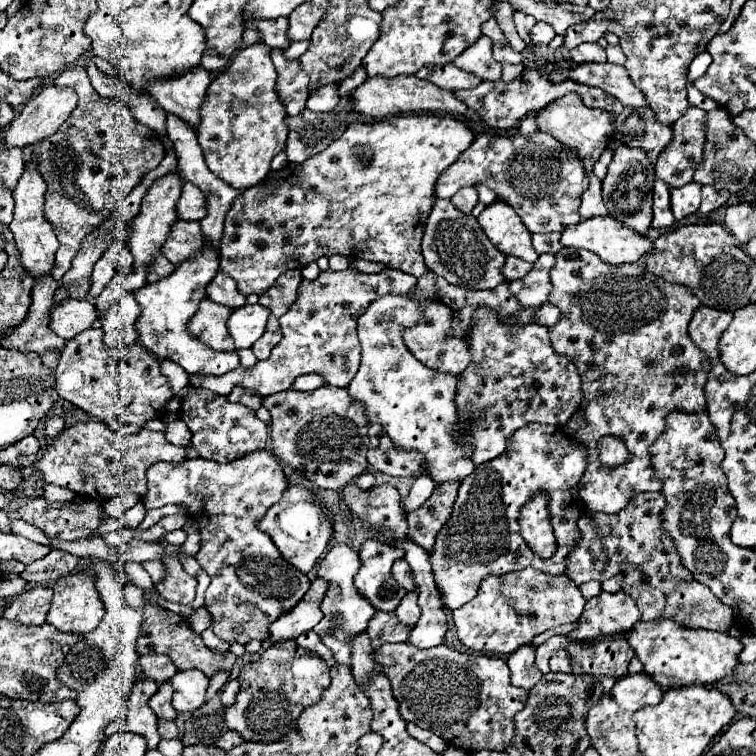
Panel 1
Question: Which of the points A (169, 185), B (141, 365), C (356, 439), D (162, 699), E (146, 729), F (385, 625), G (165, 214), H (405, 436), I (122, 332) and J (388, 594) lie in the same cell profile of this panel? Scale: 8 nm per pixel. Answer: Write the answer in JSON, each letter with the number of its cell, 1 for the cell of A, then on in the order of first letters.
{"A":1,"B":2,"C":3,"D":4,"E":5,"F":6,"G":1,"H":7,"I":8,"J":9}

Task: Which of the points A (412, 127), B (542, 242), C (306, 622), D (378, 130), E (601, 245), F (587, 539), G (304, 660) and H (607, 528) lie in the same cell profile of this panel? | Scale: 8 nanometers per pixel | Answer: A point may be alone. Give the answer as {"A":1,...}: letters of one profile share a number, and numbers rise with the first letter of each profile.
{"A":1,"B":2,"C":3,"D":1,"E":4,"F":5,"G":6,"H":5}

